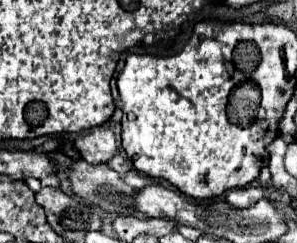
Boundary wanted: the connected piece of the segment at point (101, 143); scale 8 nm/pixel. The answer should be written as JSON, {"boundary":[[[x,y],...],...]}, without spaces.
{"boundary":[[[95,127],[93,133],[87,133],[87,135],[81,135],[77,139],[77,151],[79,155],[89,161],[89,163],[107,163],[115,153],[117,153],[117,139],[113,135],[111,129],[103,129],[103,127]]]}

